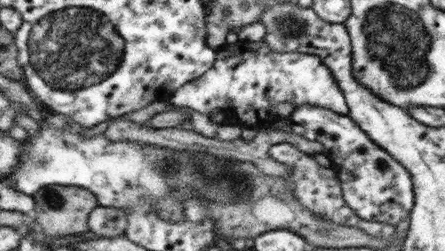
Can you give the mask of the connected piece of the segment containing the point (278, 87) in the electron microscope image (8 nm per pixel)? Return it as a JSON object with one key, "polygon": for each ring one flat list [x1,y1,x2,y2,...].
{"polygon":[[238,40,233,44,225,44,217,51,214,64,200,78,195,78,182,85,168,98,168,101,177,107,192,108,207,115,214,109,220,109,220,112,229,120,229,124,242,128,255,128,261,133,266,133,270,126,273,126,274,122,278,120,272,107,278,105,279,102,290,102,294,106,316,105,344,116,349,111,345,96,342,94,334,74,325,64,322,64,320,57,299,52,274,52,263,40,258,42]]}

